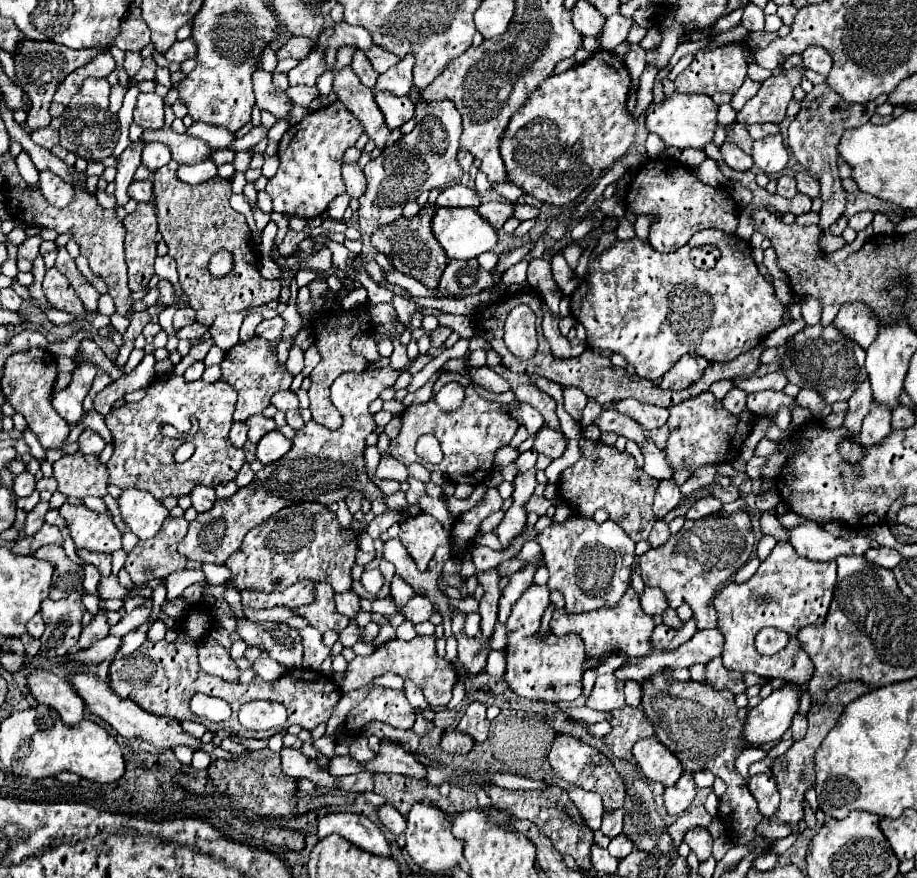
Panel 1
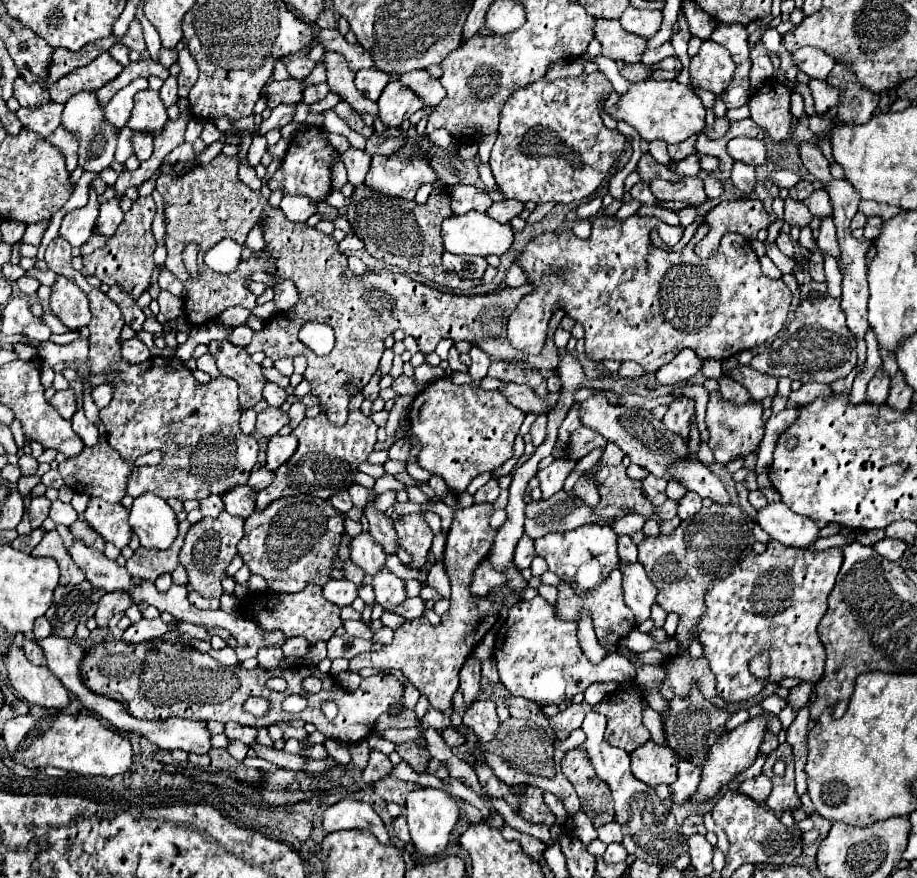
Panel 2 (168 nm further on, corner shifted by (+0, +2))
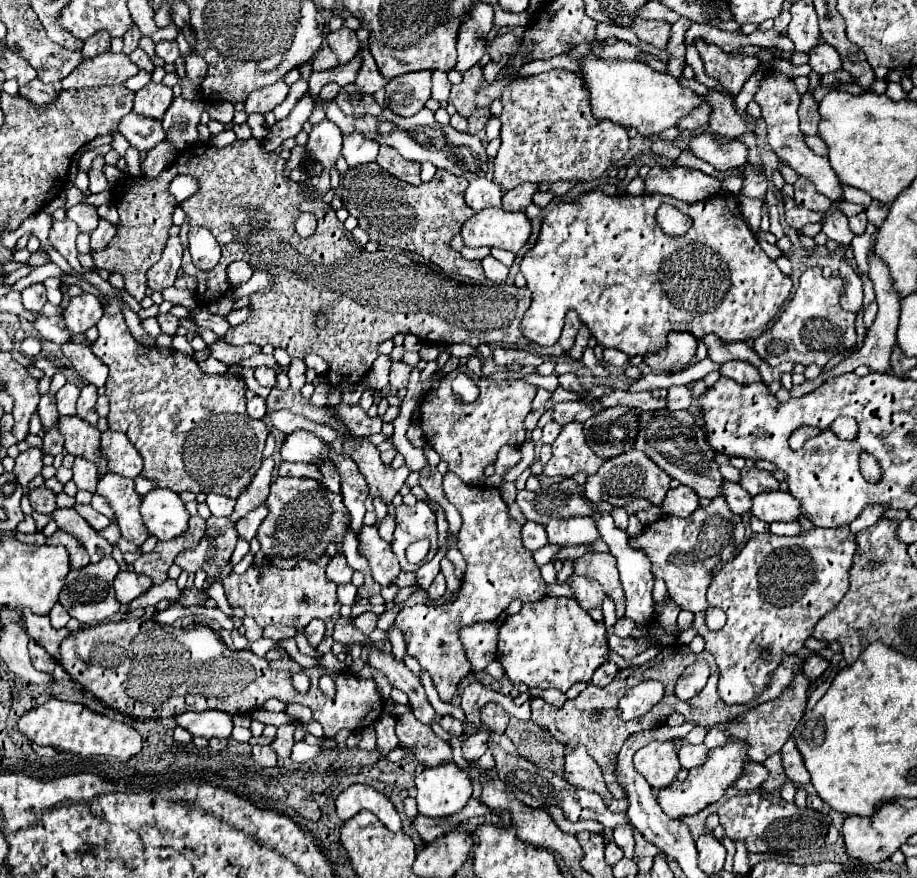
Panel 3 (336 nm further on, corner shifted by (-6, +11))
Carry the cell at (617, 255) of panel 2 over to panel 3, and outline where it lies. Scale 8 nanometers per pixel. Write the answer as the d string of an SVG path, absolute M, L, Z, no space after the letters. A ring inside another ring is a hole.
M590 190L586 194L580 194L576 200L572 202L562 202L556 204L546 218L542 220L542 232L540 238L536 242L536 246L522 258L520 262L520 272L524 274L526 282L528 282L528 290L532 292L532 306L526 310L524 320L522 320L522 332L528 340L540 344L540 346L552 346L558 341L563 326L564 316L568 310L576 310L580 320L588 326L590 334L596 338L598 344L602 344L604 348L618 348L628 356L636 356L636 354L646 354L646 352L656 352L658 348L662 348L662 344L666 344L666 332L676 330L676 332L690 332L696 338L702 338L706 334L716 334L718 338L726 340L726 342L738 342L738 340L746 340L746 338L756 338L760 336L768 324L774 320L774 316L778 314L780 306L786 302L790 290L792 290L792 280L780 272L780 268L776 266L774 260L770 260L764 250L758 246L756 236L752 234L752 230L748 228L742 212L740 212L740 204L736 202L736 198L732 194L718 194L712 196L708 200L696 202L688 206L688 216L694 220L692 228L682 234L682 236L668 236L662 232L662 228L656 222L656 210L658 206L664 202L664 194L642 194L642 196L630 196L630 194L620 194L620 196L608 196L602 190Z

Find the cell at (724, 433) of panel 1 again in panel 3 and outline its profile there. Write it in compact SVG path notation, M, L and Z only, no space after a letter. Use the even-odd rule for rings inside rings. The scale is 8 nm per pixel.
M670 386L668 388L668 408L670 410L684 410L692 404L692 394L688 386Z

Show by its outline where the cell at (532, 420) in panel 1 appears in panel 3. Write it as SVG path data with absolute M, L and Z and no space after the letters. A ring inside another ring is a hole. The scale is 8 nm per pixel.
M548 422L546 426L544 426L544 434L542 434L542 442L544 444L552 444L556 438L558 438L558 434L560 434L560 430L562 430L562 426L558 424L558 422Z

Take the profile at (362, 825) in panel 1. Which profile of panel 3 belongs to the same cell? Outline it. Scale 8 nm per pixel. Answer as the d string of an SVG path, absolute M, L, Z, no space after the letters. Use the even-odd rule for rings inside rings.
M352 784L336 798L336 812L342 820L350 820L360 810L370 810L392 832L402 830L402 820L392 802L372 786Z

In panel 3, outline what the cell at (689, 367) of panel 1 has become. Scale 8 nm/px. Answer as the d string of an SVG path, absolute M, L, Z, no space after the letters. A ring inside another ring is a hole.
M670 332L668 342L656 354L644 354L644 364L656 372L674 372L674 368L686 366L696 352L698 340L690 332Z

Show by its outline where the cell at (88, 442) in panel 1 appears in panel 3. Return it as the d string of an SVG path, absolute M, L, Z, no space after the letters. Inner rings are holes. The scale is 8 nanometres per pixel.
M86 384L86 386L82 388L82 392L80 392L80 398L78 398L78 416L80 416L82 420L90 422L92 426L96 426L96 422L98 422L98 414L96 414L96 410L94 410L96 398L98 398L96 386L92 386L92 384Z

